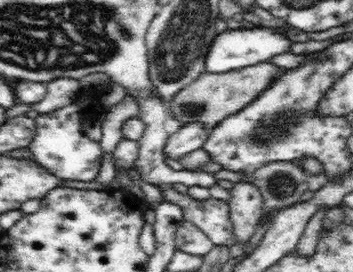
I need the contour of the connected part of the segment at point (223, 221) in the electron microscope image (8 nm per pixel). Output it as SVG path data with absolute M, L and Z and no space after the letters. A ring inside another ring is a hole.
M153 184L161 193L163 200L181 207L183 219L200 228L218 246L235 243L235 225L229 216L227 201L215 199L195 200L189 195L175 191L169 184Z

